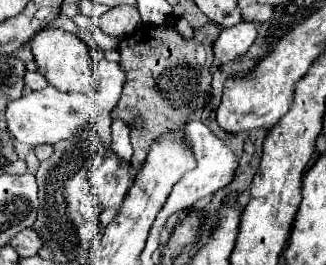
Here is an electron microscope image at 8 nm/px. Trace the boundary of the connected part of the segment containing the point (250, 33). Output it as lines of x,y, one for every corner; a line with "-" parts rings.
239,22
237,26
223,28
213,44
215,58
221,64
227,64
243,56
249,50
249,46
255,42
255,38
257,38
257,24
253,22

